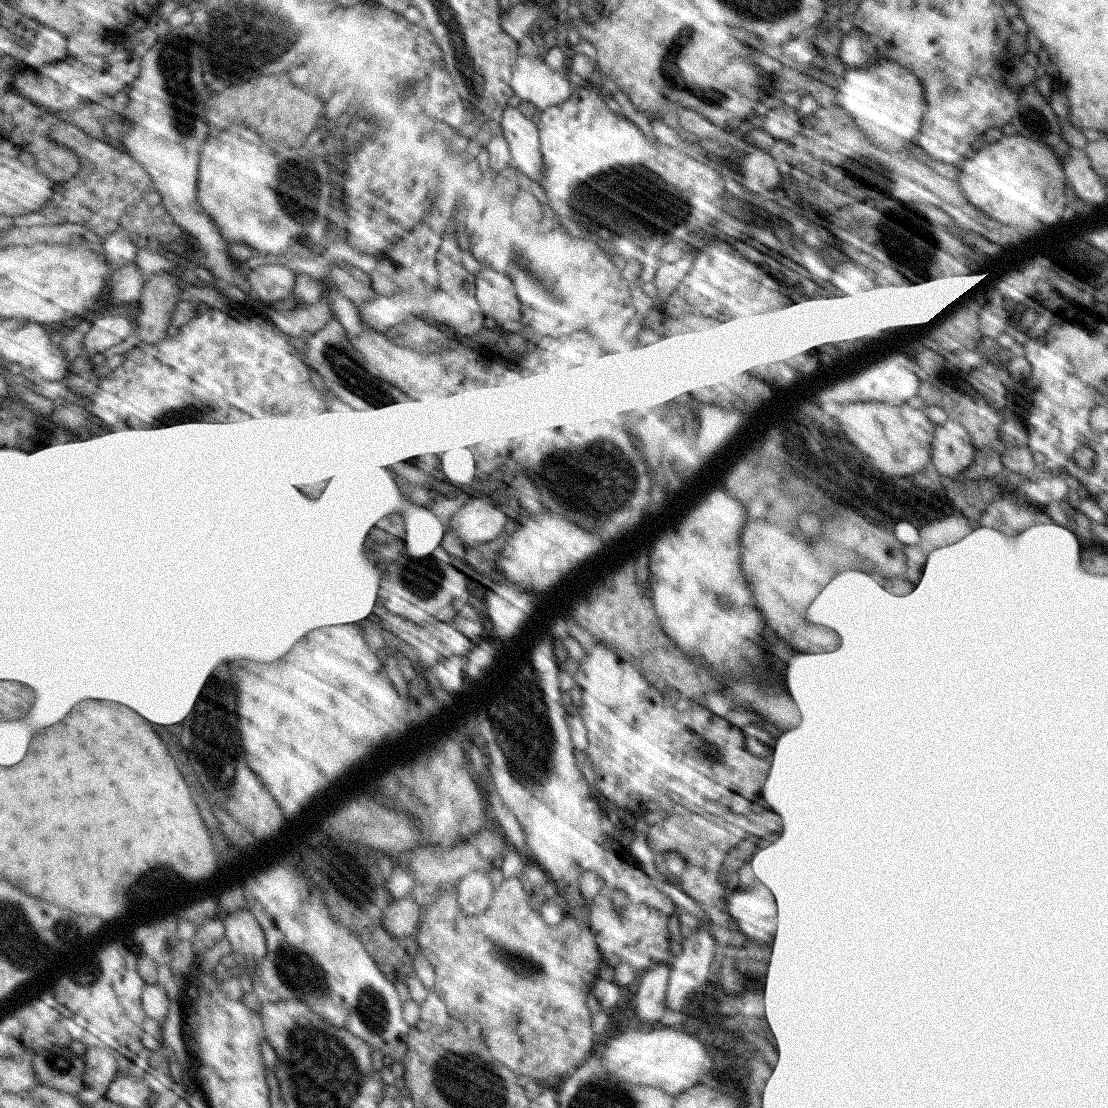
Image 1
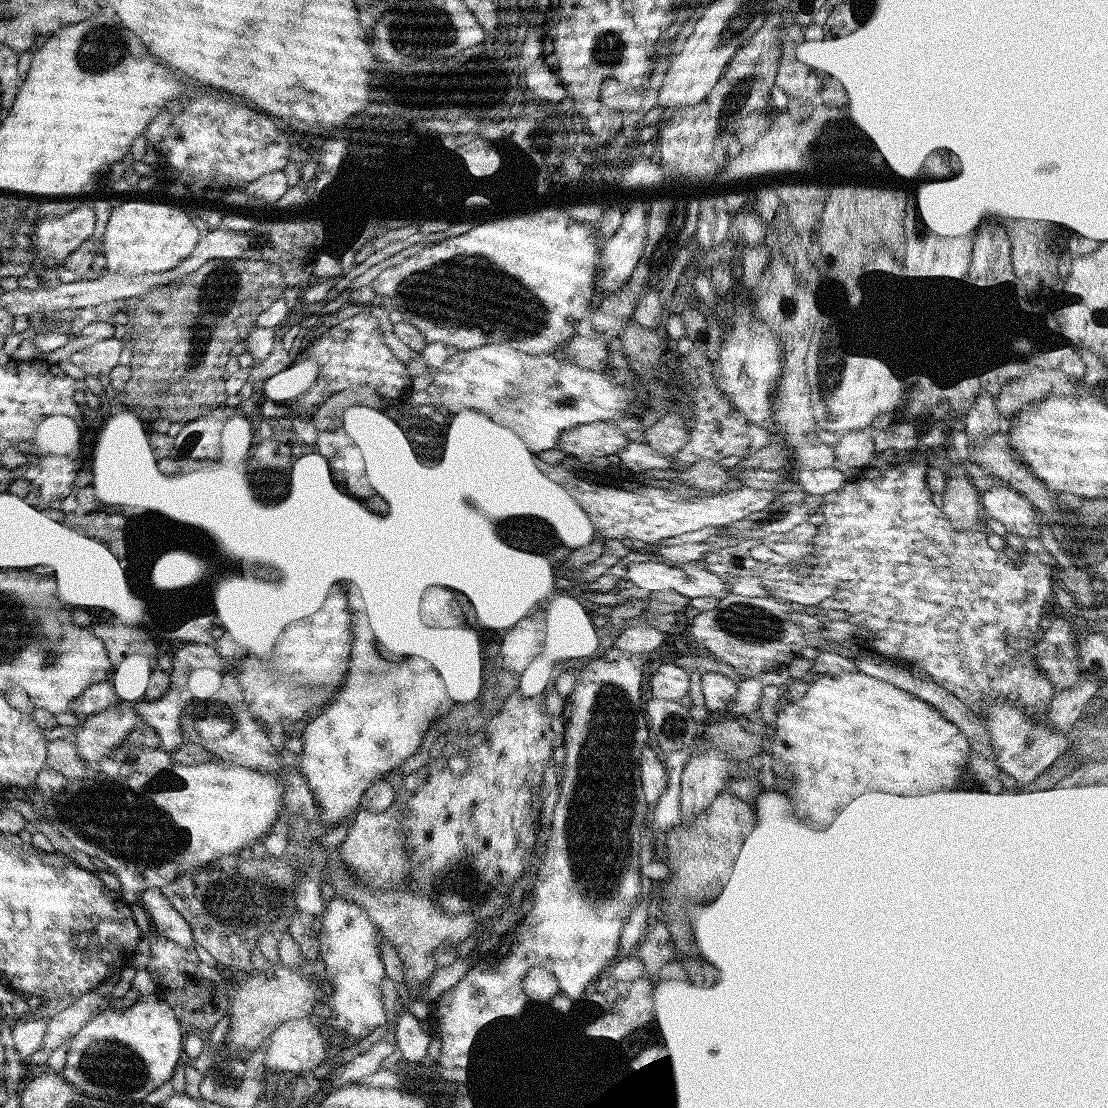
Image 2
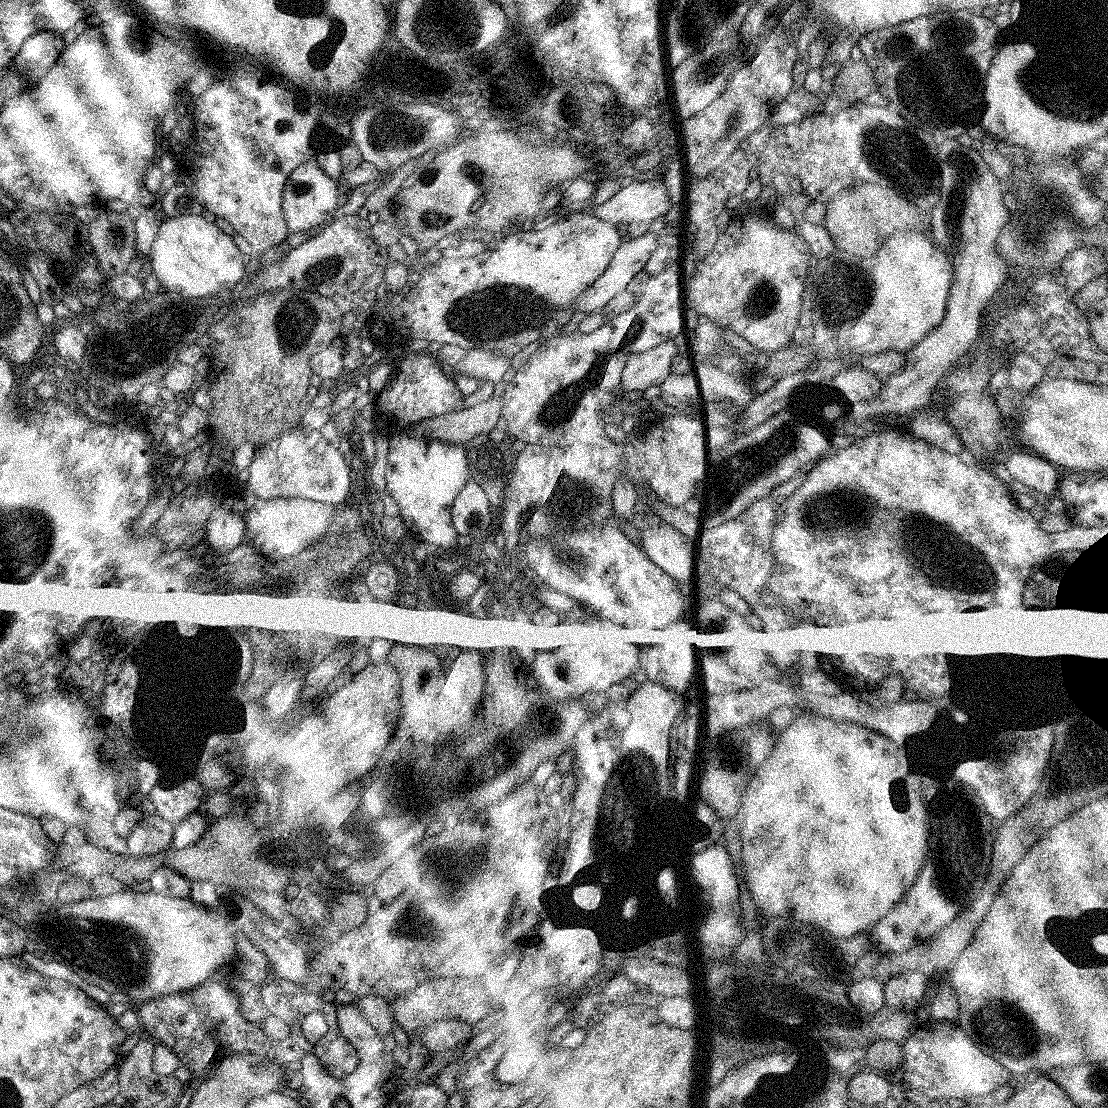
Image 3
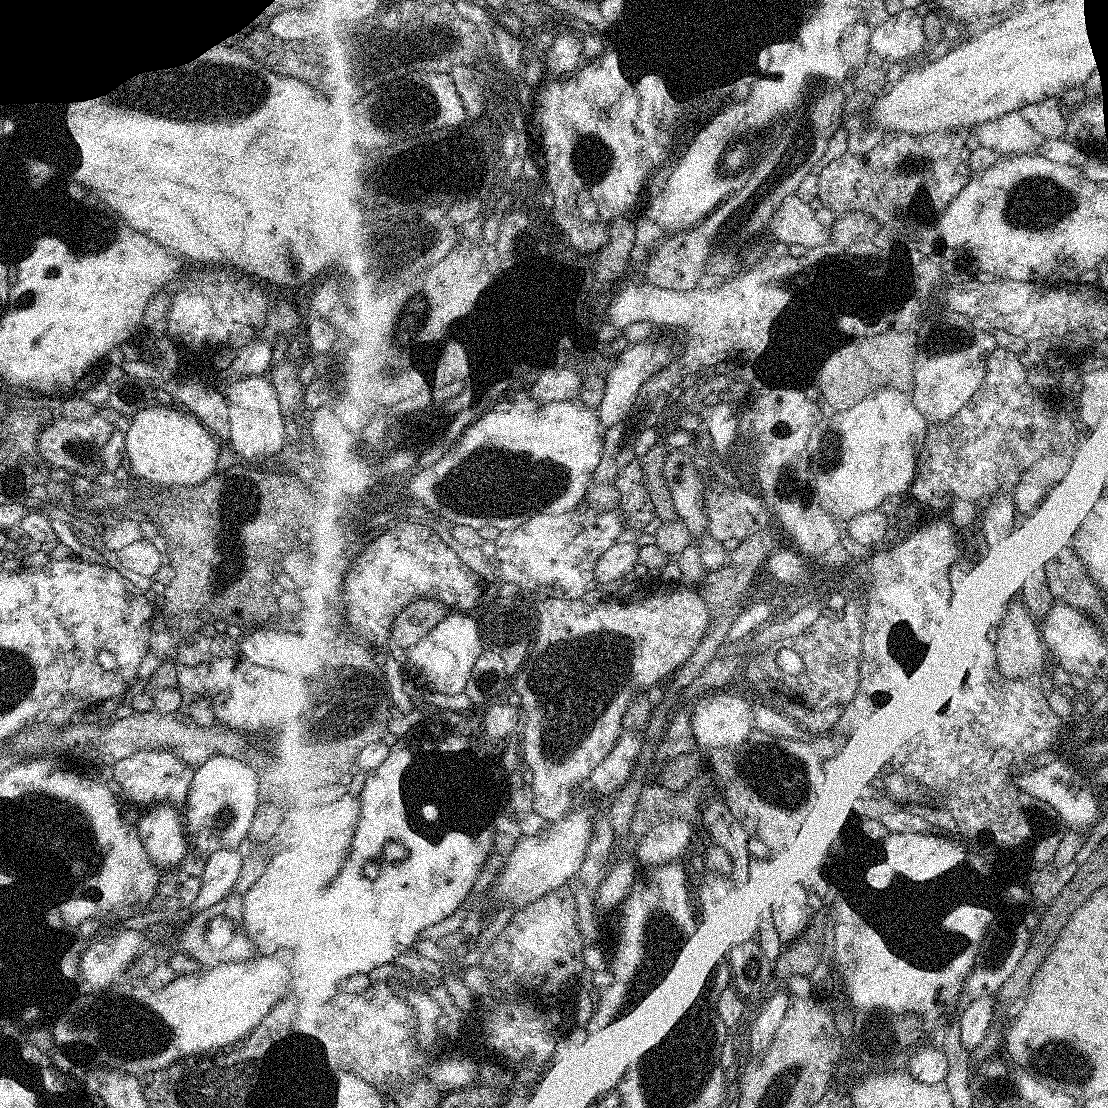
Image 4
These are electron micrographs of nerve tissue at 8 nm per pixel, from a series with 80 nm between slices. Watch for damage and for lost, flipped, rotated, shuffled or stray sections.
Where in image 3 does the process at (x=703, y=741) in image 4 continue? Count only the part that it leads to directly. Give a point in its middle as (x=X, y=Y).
(x=669, y=549)

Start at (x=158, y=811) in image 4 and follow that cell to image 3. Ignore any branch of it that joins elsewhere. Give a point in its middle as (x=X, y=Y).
(x=177, y=795)

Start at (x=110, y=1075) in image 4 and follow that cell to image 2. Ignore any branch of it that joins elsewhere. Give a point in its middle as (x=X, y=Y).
(x=168, y=921)

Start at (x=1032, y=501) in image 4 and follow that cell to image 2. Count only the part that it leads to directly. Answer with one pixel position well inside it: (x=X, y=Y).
(x=1032, y=388)

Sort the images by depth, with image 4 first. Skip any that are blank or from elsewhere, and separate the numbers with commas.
4, 2, 1, 3

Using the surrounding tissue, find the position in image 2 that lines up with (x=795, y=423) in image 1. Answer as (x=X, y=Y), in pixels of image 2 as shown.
(x=266, y=480)

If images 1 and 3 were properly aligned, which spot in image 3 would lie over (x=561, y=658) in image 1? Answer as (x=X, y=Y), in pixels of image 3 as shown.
(x=573, y=788)

